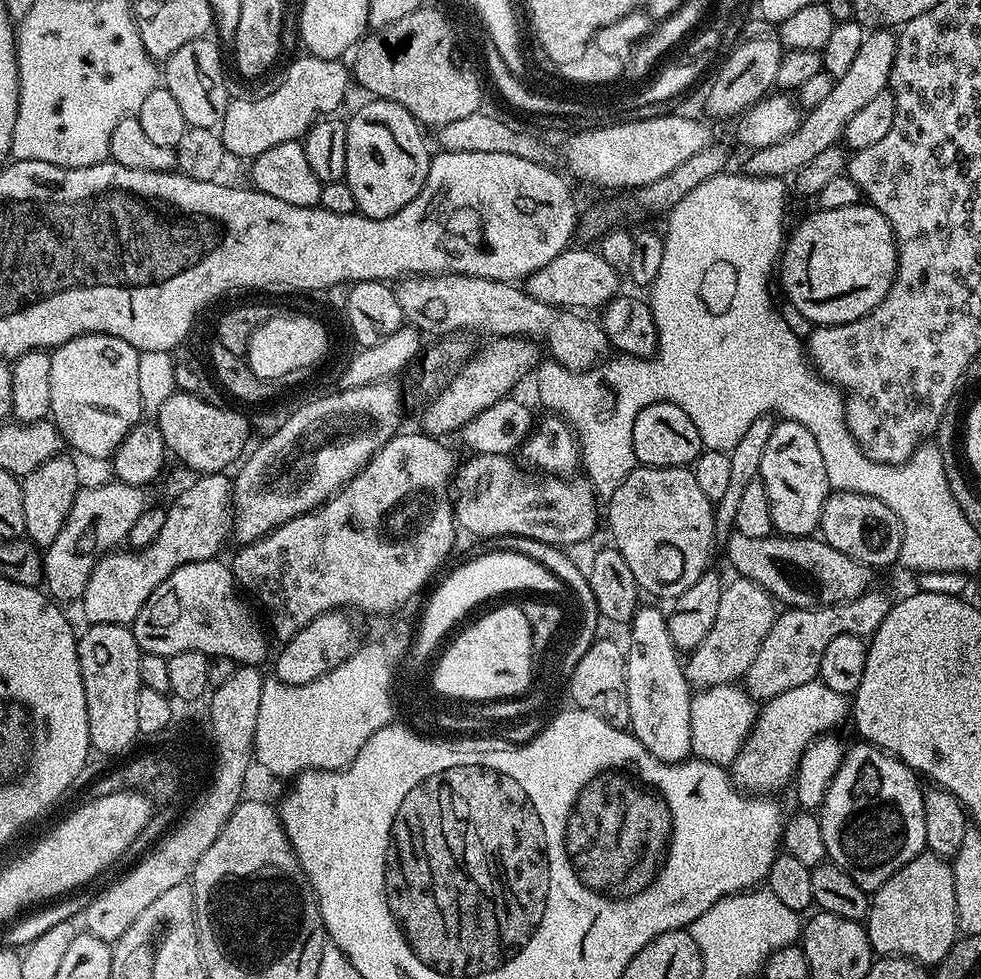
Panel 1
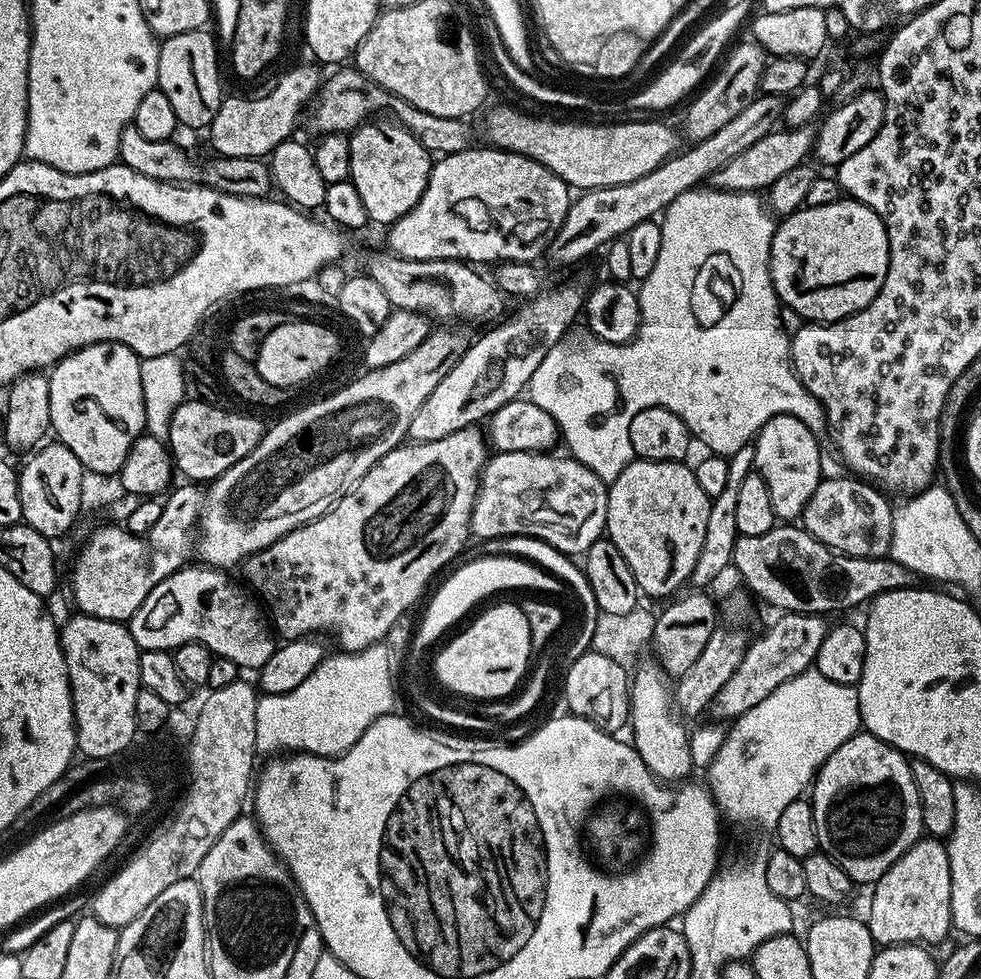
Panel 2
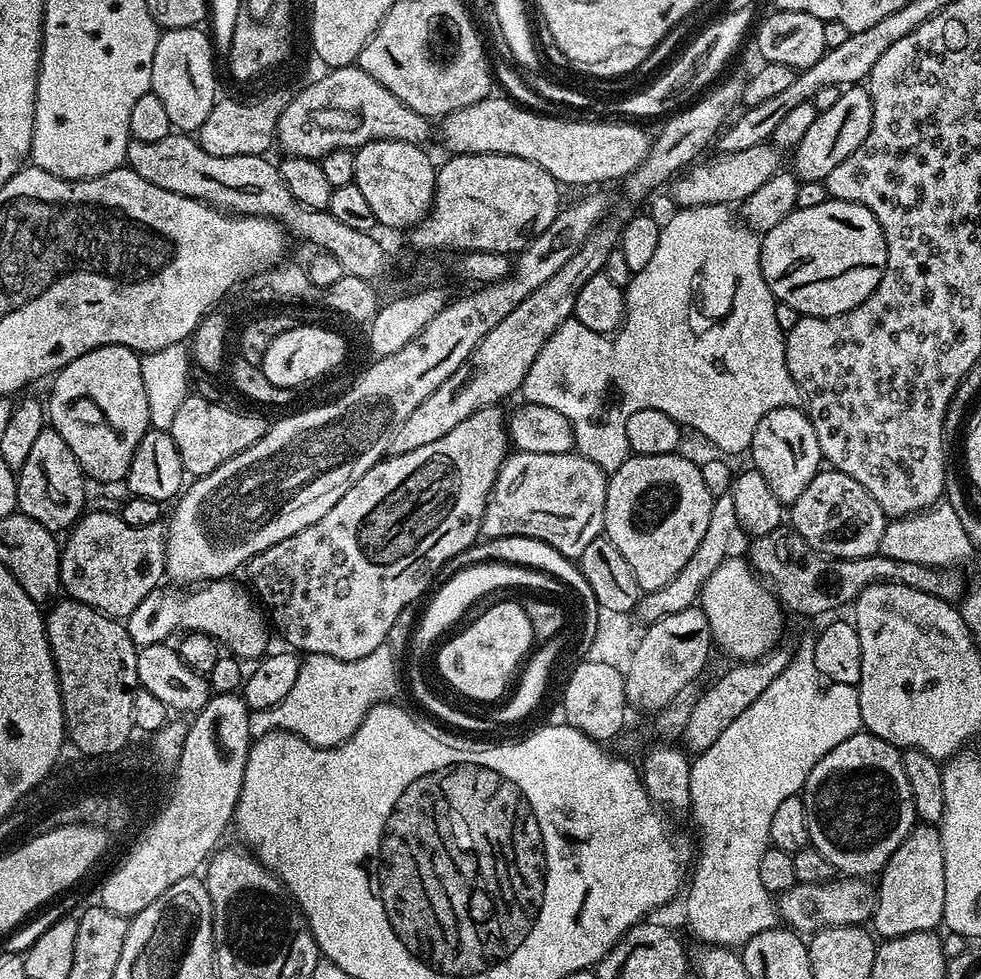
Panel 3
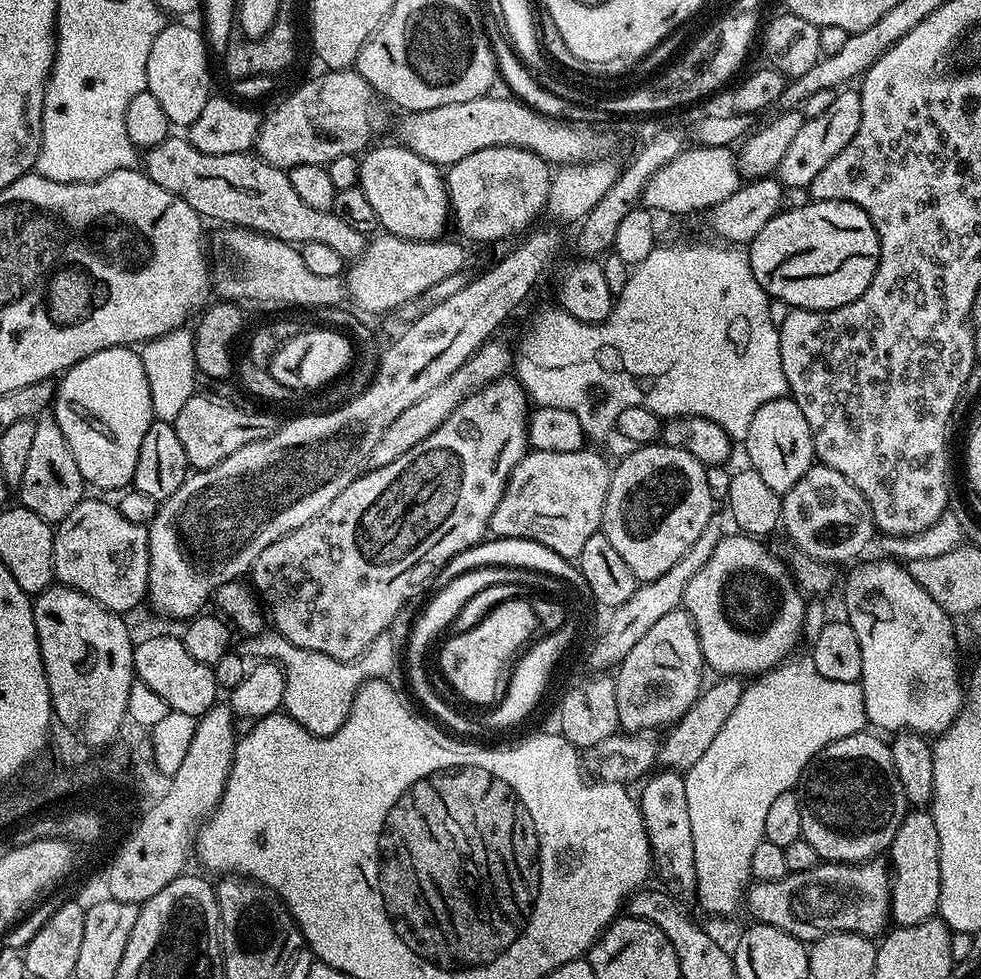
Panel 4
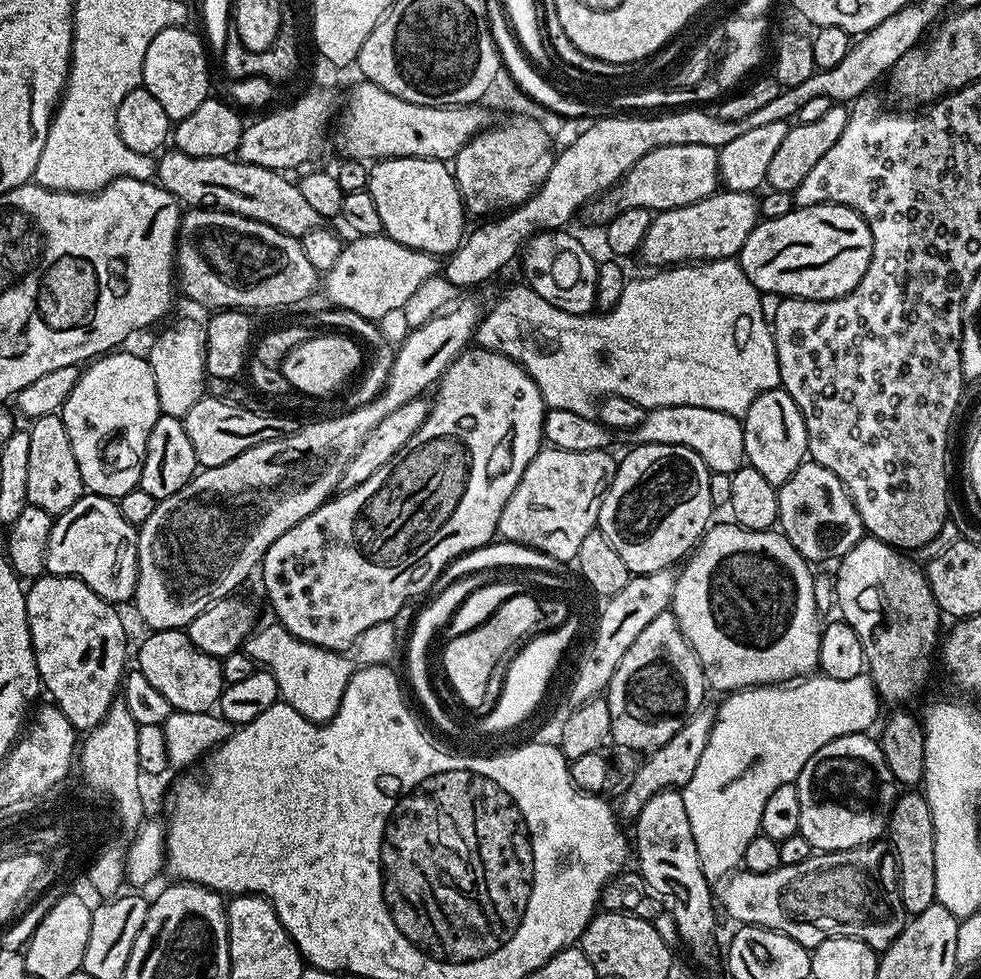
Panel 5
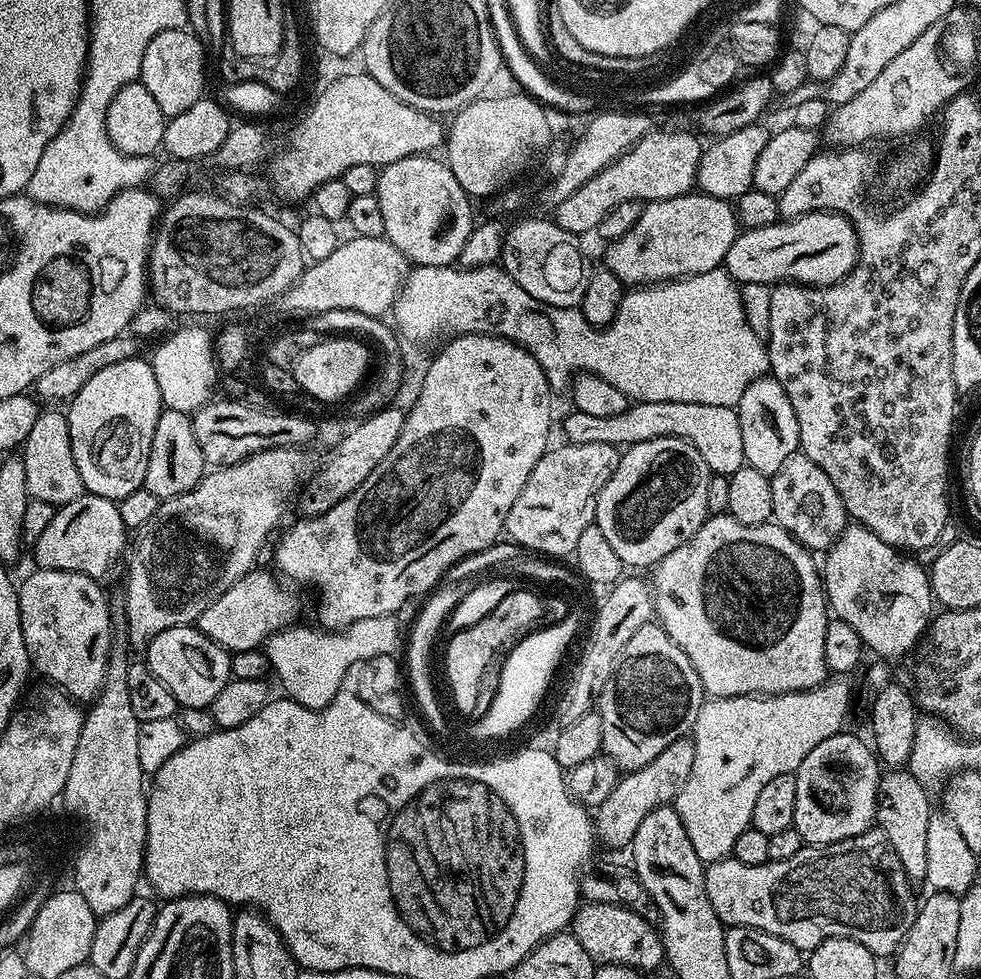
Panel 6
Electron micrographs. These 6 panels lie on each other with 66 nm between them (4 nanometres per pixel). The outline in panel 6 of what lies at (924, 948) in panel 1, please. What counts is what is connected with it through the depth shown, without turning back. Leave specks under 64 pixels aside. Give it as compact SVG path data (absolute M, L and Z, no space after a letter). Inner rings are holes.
M888 770L880 777L880 793L876 799L876 824L886 834L890 846L898 854L909 880L926 881L926 830L934 815L928 809L929 789L924 788L907 770Z

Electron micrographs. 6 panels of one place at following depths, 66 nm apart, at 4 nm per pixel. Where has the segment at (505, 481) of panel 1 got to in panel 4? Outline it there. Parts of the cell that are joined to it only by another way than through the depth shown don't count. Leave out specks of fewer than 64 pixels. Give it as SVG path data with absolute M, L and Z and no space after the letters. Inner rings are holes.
M585 450L582 452L571 452L570 454L558 454L557 452L537 452L529 451L518 462L518 466L514 466L514 470L508 479L508 485L504 487L502 498L498 502L498 506L492 515L492 523L490 532L493 537L505 536L506 538L526 538L534 542L542 542L542 546L546 546L550 550L554 550L554 554L565 558L578 558L582 554L582 546L589 541L590 536L595 532L601 531L604 522L604 507L606 506L606 494L610 490L610 482L612 481L612 468L602 457L596 452Z

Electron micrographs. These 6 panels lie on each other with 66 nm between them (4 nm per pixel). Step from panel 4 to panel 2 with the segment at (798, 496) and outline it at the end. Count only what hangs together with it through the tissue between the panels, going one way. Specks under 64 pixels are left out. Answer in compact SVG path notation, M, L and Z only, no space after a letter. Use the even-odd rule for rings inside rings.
M841 474L838 478L824 478L821 479L820 485L814 490L814 494L810 494L810 502L806 502L802 517L802 527L814 538L818 538L818 542L822 542L828 548L833 548L835 552L843 552L845 556L888 556L888 547L890 546L890 538L892 537L893 505L891 503L888 504L887 499L889 500L889 497L881 489L873 486L871 483L865 482L863 479L851 478L846 474Z

